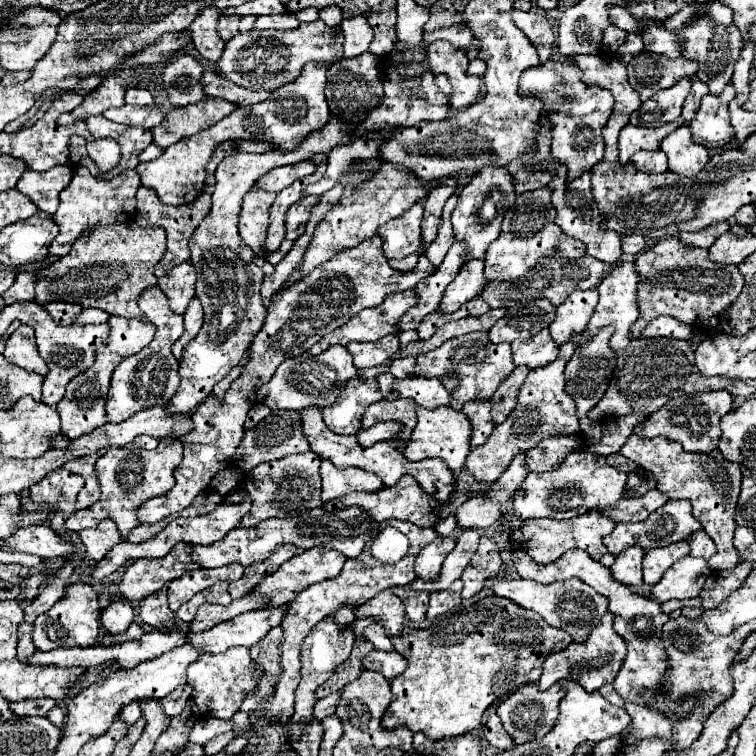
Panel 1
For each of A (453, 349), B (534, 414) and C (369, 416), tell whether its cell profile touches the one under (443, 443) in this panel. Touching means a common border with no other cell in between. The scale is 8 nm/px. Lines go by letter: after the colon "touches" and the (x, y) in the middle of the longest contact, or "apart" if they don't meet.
A: touches (453, 409)
B: touches (466, 457)
C: touches (416, 416)

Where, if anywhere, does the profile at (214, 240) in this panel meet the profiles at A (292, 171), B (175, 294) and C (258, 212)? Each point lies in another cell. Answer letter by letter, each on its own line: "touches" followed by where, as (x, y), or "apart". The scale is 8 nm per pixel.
A: touches (282, 166)
B: touches (195, 276)
C: touches (238, 221)

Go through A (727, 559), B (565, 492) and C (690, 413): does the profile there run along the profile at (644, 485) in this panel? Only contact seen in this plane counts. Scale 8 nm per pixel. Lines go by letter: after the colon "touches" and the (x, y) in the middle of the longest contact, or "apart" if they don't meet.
A: touches (650, 472)
B: touches (634, 496)
C: apart

